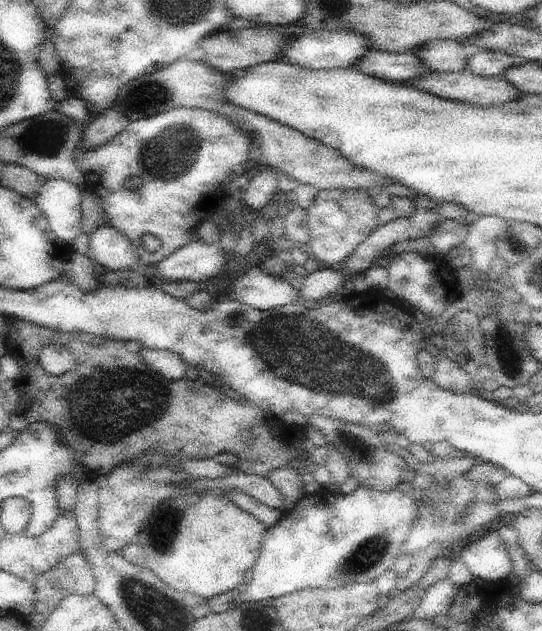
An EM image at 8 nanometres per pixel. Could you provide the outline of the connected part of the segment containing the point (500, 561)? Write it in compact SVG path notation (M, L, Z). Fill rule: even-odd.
M496 529L461 548L459 560L464 562L477 579L494 582L511 578L512 575L510 555Z

